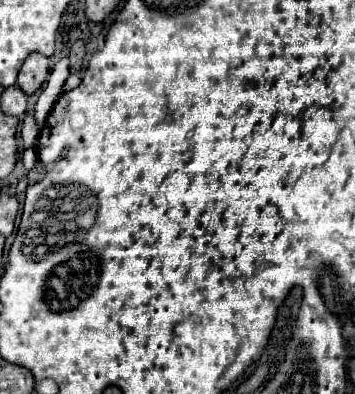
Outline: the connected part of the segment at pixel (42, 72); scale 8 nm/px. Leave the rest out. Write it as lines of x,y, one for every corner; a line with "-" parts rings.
31,54
19,70
17,86
25,94
35,94
45,82
47,74
49,74
49,58
45,58
43,54

